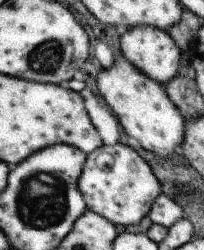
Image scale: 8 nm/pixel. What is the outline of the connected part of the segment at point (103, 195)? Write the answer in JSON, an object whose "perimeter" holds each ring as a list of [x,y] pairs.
{"perimeter":[[[101,145],[86,155],[86,161],[78,180],[87,209],[100,214],[114,225],[129,226],[137,224],[149,209],[161,190],[161,183],[152,168],[138,152],[129,145]]]}

